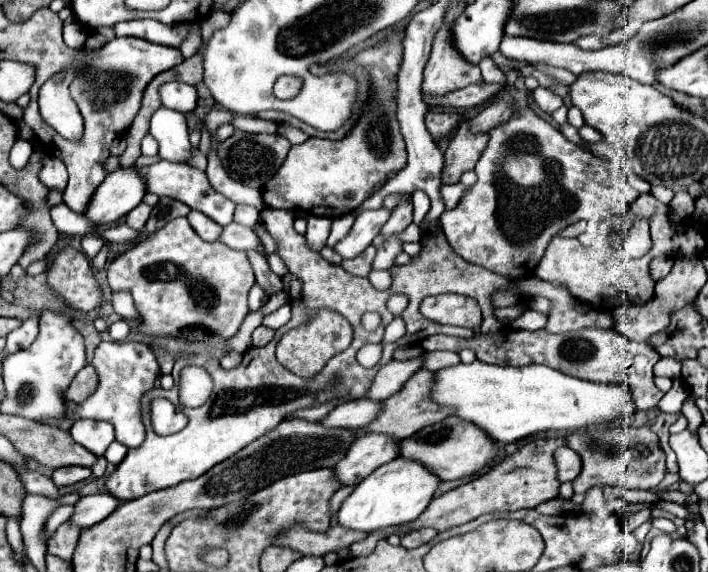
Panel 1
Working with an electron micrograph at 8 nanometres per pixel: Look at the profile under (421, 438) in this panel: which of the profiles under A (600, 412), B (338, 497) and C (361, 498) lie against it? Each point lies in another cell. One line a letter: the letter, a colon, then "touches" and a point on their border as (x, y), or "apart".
A: touches (476, 427)
B: apart
C: touches (421, 463)

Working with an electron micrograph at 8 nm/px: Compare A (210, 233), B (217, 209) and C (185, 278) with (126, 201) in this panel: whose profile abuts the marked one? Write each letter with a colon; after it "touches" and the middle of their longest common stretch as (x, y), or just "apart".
A: apart
B: touches (142, 177)
C: apart

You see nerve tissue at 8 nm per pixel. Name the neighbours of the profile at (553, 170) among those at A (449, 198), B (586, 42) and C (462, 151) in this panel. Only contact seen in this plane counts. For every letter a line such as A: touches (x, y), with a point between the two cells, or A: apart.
A: touches (459, 201)
B: apart
C: touches (483, 151)

